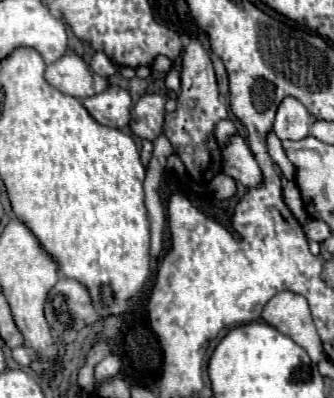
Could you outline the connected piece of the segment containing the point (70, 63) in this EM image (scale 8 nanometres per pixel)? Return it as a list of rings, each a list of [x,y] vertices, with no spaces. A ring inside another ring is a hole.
[[[67,54],[45,68],[45,80],[75,98],[89,98],[107,88],[107,80],[95,76],[91,68],[77,54]]]

